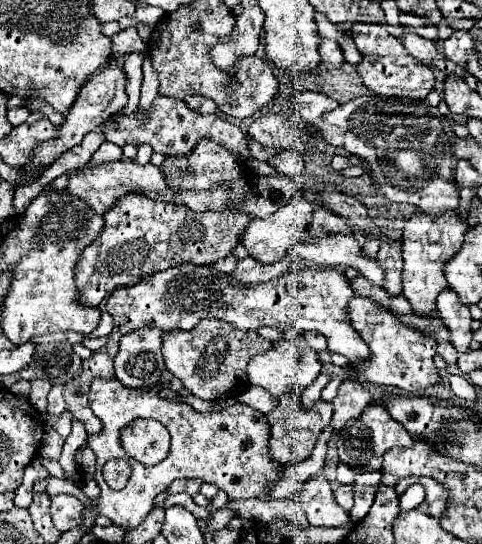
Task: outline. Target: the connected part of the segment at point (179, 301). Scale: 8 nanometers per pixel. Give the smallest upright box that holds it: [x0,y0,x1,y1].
[65,265,371,435]

